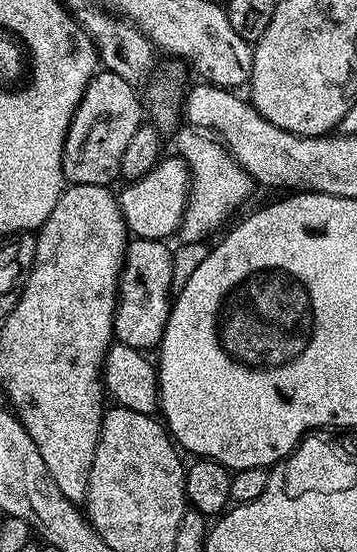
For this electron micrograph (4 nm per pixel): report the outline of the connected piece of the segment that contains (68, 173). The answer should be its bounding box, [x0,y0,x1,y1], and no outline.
[63,71,145,185]

